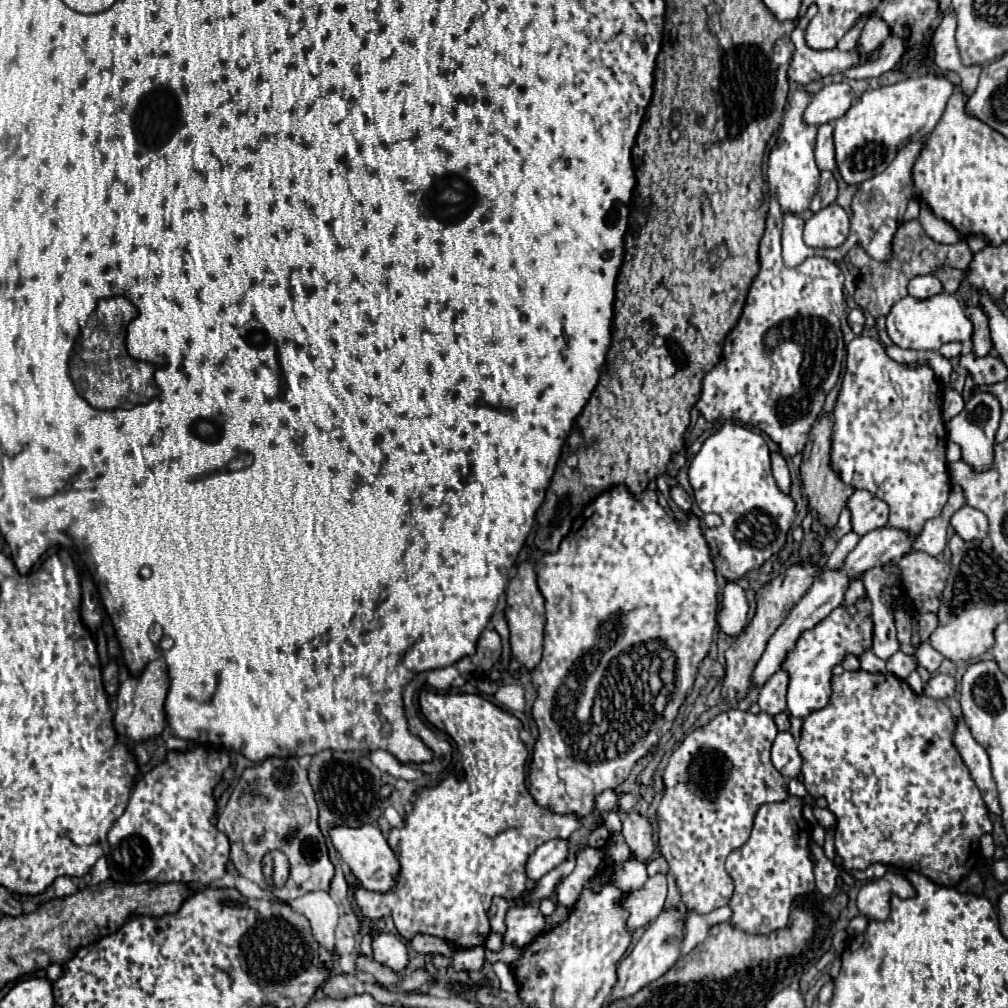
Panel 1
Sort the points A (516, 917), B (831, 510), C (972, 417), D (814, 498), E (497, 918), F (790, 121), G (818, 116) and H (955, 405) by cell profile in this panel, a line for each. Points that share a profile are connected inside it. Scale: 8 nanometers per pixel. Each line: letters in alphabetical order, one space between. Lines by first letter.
A
B D
C
E
F
G
H

